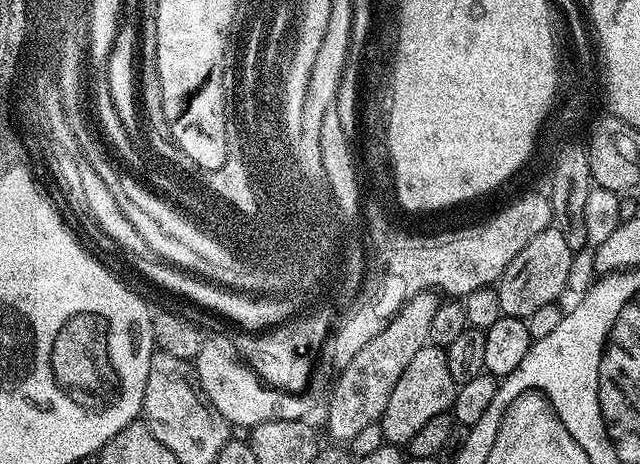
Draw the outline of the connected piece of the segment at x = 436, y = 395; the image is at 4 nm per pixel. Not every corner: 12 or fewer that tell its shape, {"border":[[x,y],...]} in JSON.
{"border":[[419,348],[387,399],[385,442],[408,444],[452,407],[444,349]]}

